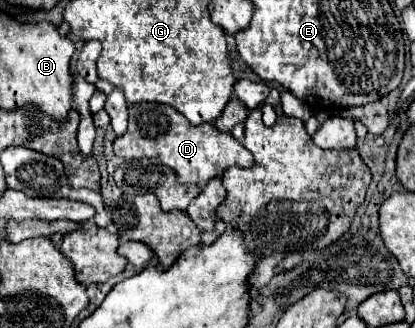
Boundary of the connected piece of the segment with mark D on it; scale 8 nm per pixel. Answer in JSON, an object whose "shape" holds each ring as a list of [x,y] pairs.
{"shape":[[[161,103],[129,105],[129,127],[121,137],[115,137],[113,151],[123,159],[157,157],[177,171],[179,183],[197,183],[199,187],[203,187],[213,177],[221,177],[231,165],[253,165],[253,155],[243,145],[239,145],[231,133],[217,131],[213,123],[195,127],[179,111]]]}

